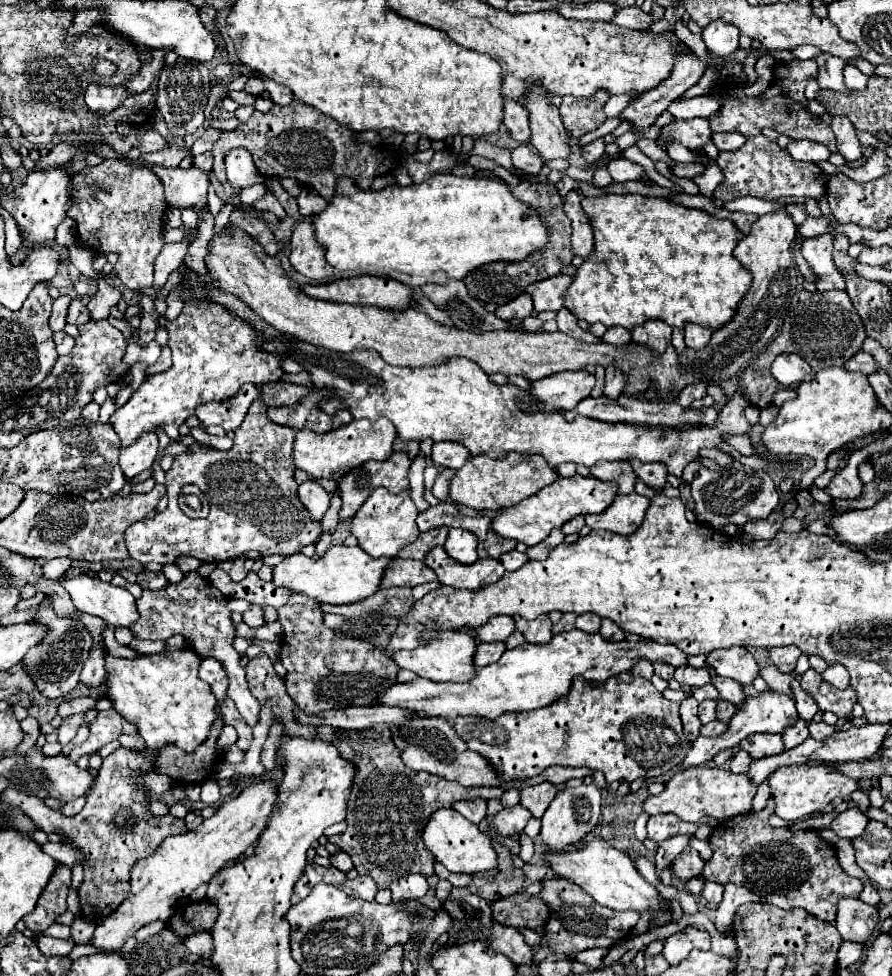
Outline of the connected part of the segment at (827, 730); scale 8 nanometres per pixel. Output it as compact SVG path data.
M811 721L807 727L809 727L813 739L825 739L827 735L833 735L833 733L837 731L835 725L827 725L827 723L823 723L823 721L821 721L821 723L813 723L813 721Z

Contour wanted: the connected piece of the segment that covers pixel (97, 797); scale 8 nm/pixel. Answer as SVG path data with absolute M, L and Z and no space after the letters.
M119 747L113 755L103 759L101 769L97 771L93 789L87 795L87 805L83 811L75 817L65 817L61 811L53 811L45 805L43 799L27 795L17 791L15 787L7 787L1 793L1 799L13 807L23 809L37 827L41 827L45 833L51 833L51 829L63 831L63 835L85 853L85 879L79 887L79 901L81 901L81 913L99 923L105 917L105 909L113 911L117 903L129 893L129 873L131 867L139 861L149 857L157 851L161 841L169 835L185 833L185 821L165 815L165 817L153 817L149 809L145 807L145 793L139 791L129 779L125 777L137 777L133 769L151 769L151 761L157 755L153 751L147 751L147 755L133 753L129 749Z

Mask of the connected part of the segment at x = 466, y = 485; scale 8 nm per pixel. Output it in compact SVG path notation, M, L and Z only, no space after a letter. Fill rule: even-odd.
M509 451L499 459L491 459L489 455L477 455L469 457L469 461L455 473L449 485L449 497L455 503L473 507L477 511L511 507L513 503L519 503L521 499L537 493L541 487L553 483L557 477L557 469L541 459L541 455L523 455L515 451Z

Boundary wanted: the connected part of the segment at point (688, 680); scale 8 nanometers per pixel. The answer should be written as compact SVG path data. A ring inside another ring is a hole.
M683 665L683 667L675 669L675 679L685 687L701 687L711 681L711 675L709 675L707 667L697 669L691 665Z

